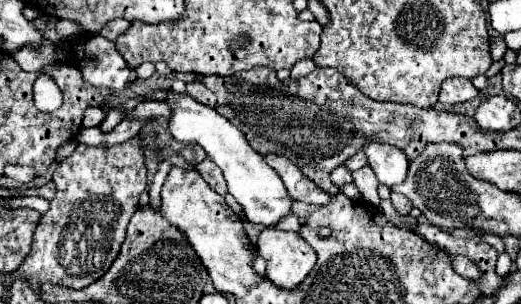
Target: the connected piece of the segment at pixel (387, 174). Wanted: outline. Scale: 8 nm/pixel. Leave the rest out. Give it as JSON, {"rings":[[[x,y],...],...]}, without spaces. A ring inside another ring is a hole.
{"rings":[[[368,141],[362,151],[366,153],[368,165],[372,167],[380,183],[392,187],[404,181],[408,173],[408,159],[400,149],[378,141]]]}

